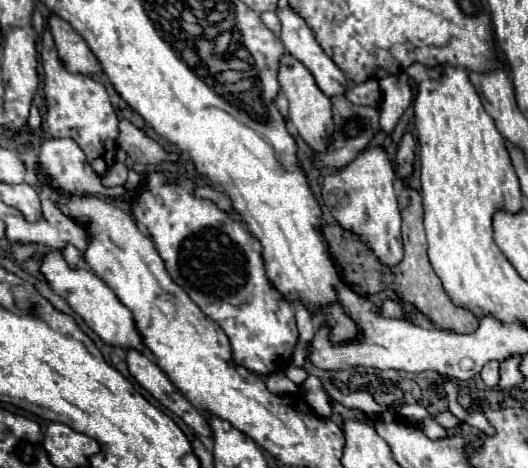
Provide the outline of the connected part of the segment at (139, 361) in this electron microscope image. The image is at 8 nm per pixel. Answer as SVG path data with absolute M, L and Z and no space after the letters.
M127 349L127 365L129 373L135 381L147 389L159 403L163 403L169 411L181 417L197 435L211 437L211 427L207 419L179 393L179 389L167 379L167 375L151 361L145 353L137 349Z

